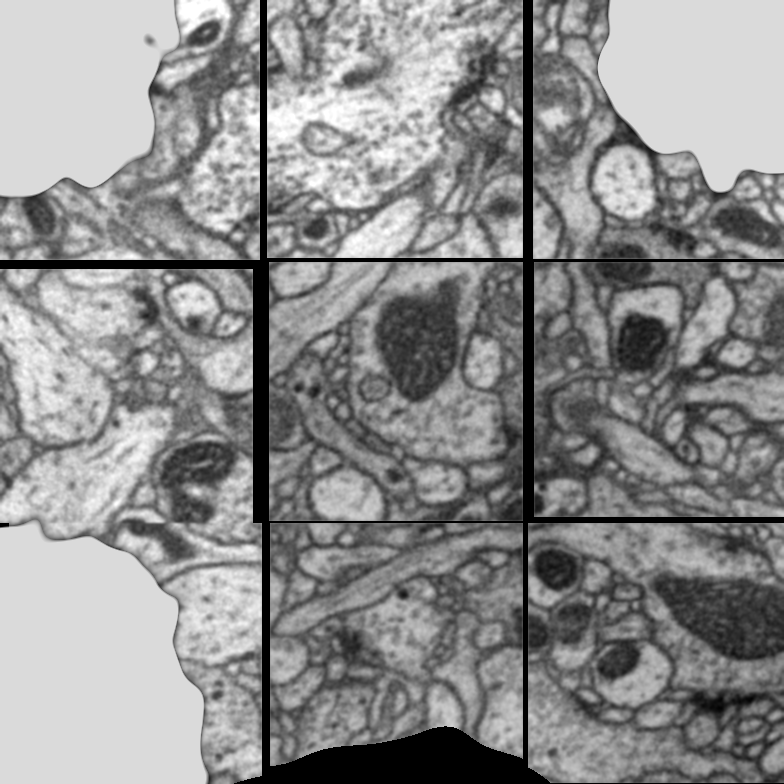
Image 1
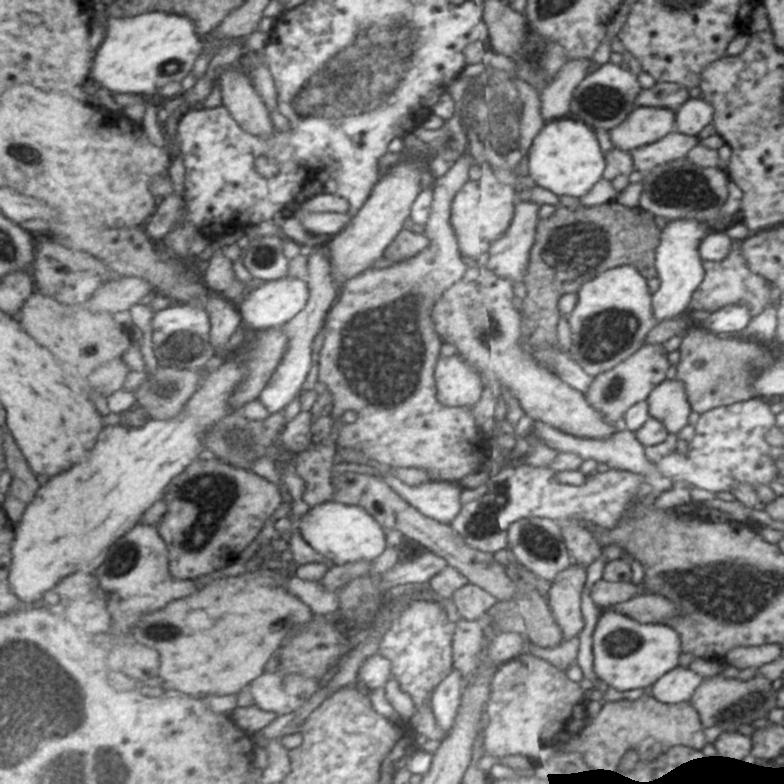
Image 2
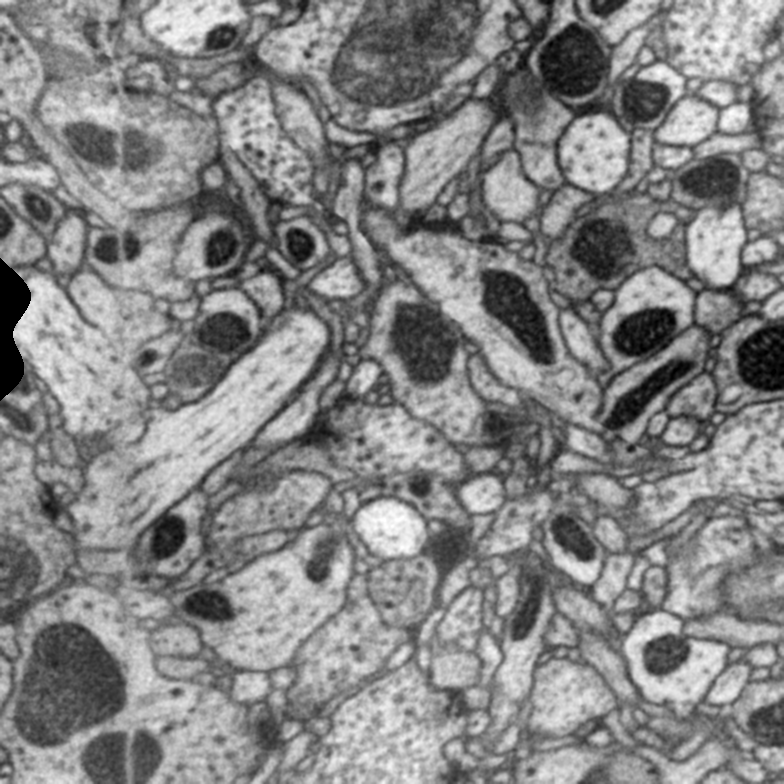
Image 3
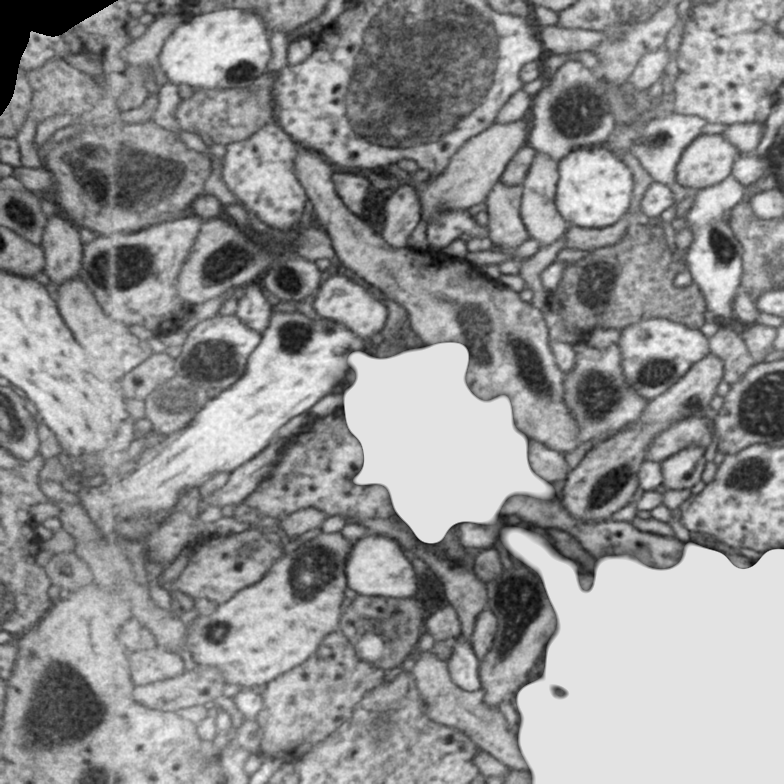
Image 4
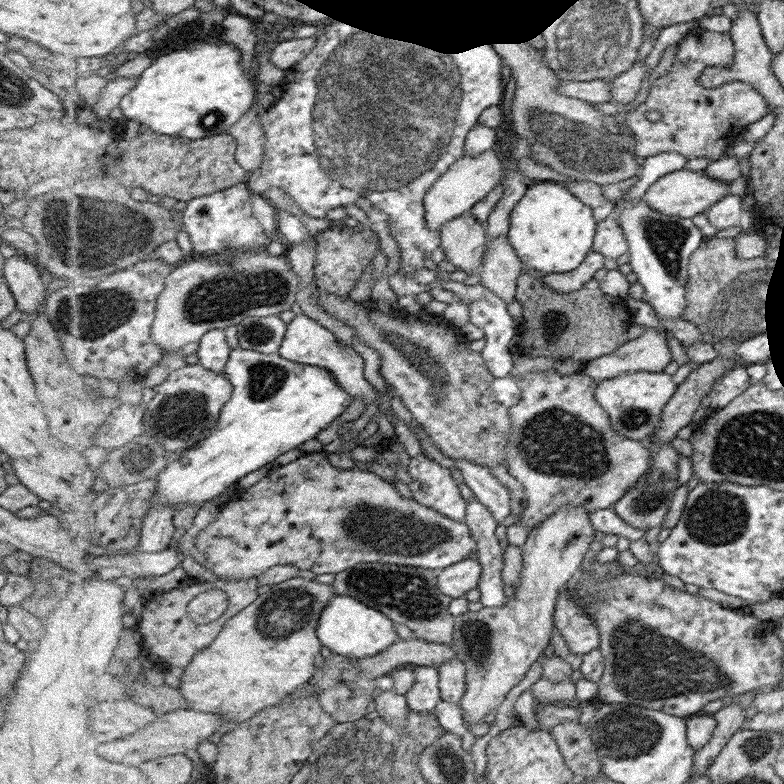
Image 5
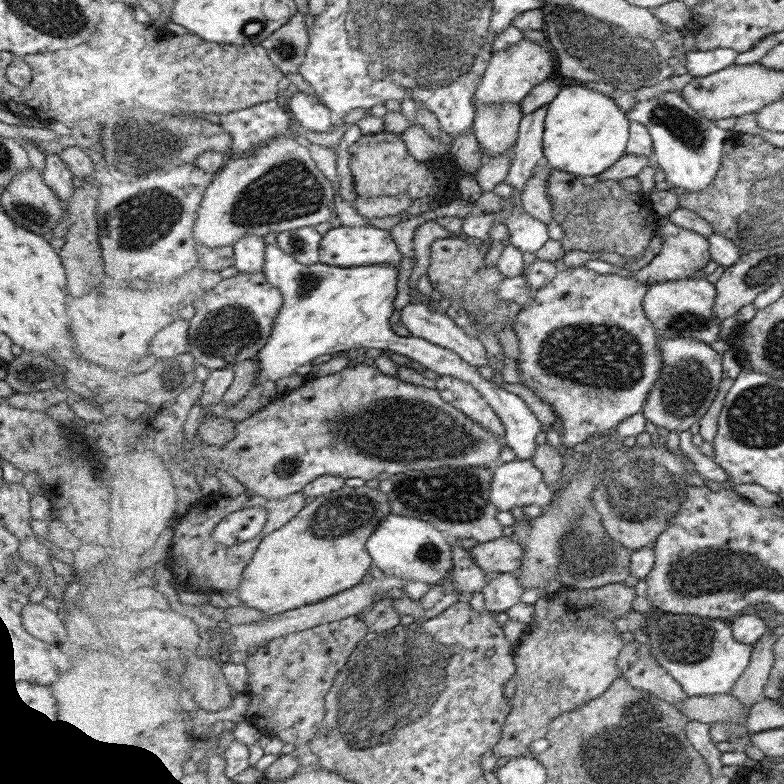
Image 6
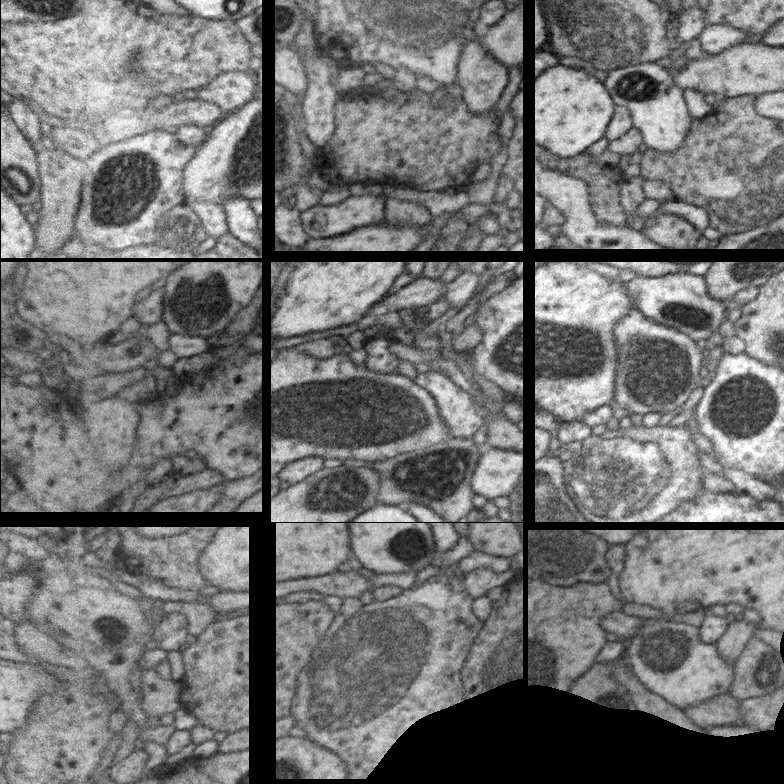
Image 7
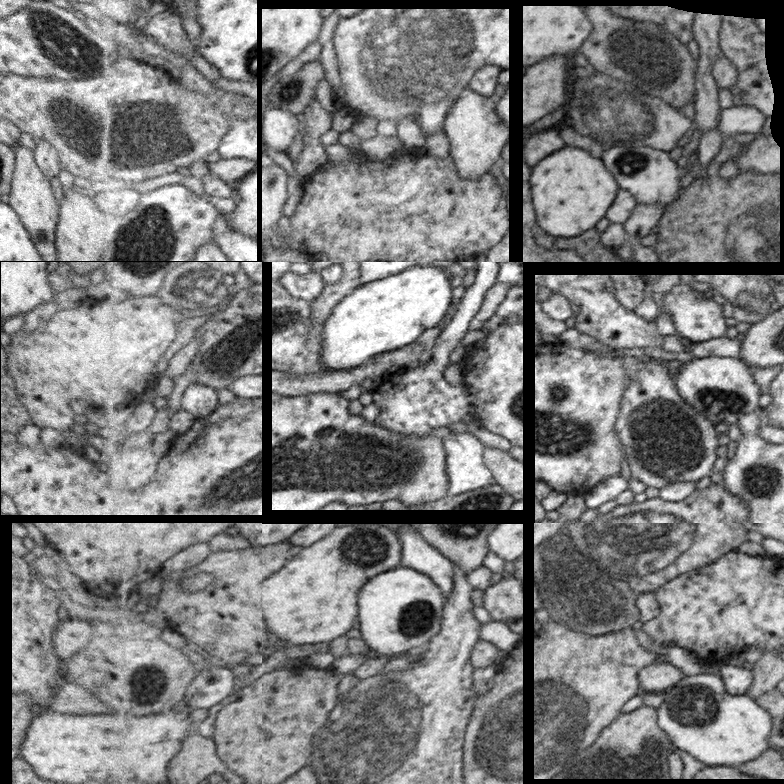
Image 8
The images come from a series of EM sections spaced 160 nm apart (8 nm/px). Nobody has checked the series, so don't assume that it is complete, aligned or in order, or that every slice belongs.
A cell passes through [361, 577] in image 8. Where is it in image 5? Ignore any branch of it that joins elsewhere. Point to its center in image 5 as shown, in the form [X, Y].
[269, 651]

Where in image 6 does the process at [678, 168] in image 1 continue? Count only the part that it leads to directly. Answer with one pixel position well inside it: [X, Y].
[741, 90]

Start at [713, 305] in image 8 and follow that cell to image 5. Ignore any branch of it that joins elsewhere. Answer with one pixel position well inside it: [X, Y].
[652, 353]

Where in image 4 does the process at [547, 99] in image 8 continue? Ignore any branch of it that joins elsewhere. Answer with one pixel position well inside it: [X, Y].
[480, 166]

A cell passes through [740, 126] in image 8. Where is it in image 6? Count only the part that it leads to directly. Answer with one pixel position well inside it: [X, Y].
[702, 63]

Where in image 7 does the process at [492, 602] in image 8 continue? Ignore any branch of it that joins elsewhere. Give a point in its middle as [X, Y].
[499, 535]

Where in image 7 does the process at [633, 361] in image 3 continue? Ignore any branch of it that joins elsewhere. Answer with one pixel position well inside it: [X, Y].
[681, 301]

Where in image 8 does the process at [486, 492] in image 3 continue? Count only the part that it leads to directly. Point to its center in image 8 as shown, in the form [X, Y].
[517, 533]

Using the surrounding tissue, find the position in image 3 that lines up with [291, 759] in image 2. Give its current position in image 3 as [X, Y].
[330, 745]

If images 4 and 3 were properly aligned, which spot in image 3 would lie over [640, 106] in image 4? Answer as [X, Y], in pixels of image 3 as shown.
[633, 62]

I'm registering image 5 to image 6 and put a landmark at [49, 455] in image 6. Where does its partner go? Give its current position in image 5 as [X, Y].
[7, 541]

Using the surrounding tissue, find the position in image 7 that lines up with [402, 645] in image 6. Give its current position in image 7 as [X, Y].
[378, 624]

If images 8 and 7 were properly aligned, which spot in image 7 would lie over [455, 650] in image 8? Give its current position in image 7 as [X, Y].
[450, 585]

